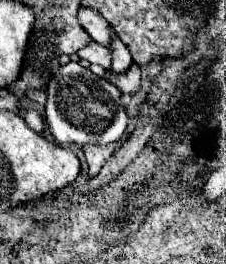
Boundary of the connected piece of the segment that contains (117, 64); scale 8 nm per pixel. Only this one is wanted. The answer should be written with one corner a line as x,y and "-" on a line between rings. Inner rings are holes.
113,38
111,54
113,54
113,66
111,66
111,70
113,70
115,74
123,74
123,72
127,72
129,66
133,64
129,50
125,48
125,44
123,44
119,38

